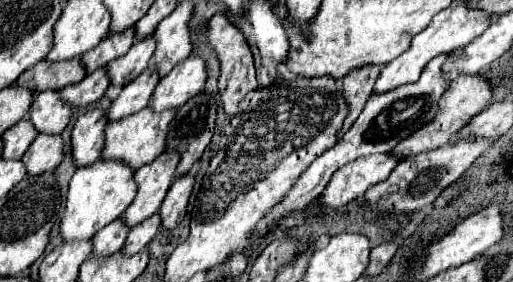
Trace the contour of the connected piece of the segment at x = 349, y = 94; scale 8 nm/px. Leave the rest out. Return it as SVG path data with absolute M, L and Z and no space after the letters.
M359 66L359 70L351 70L351 74L347 74L347 78L343 78L343 92L345 92L345 98L349 104L349 116L345 118L339 138L351 128L351 124L361 114L367 98L373 94L377 76L379 76L377 66Z

